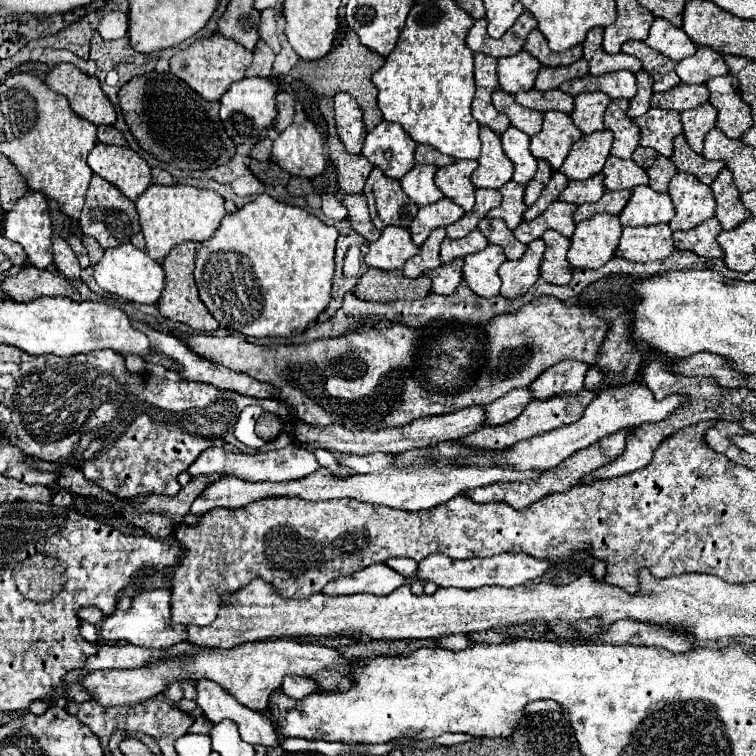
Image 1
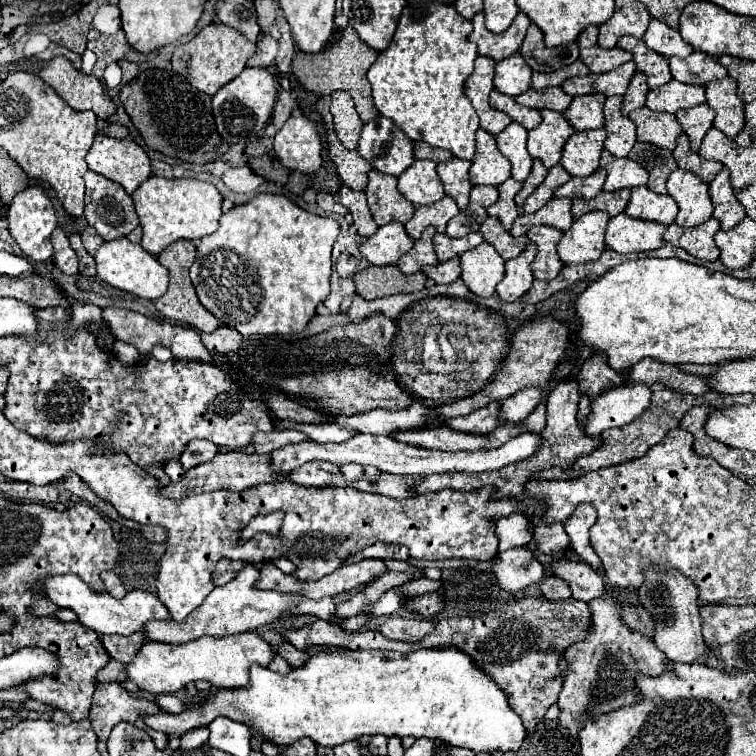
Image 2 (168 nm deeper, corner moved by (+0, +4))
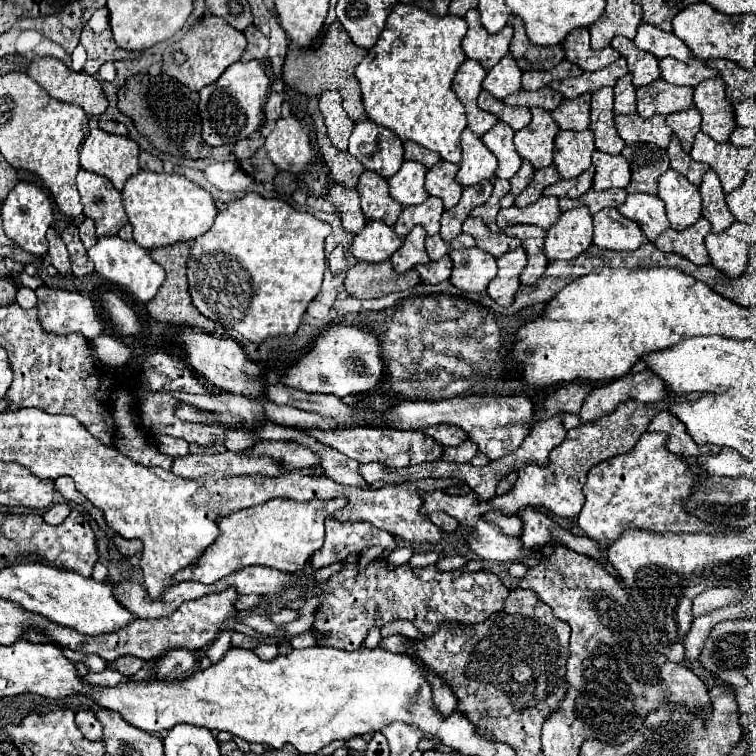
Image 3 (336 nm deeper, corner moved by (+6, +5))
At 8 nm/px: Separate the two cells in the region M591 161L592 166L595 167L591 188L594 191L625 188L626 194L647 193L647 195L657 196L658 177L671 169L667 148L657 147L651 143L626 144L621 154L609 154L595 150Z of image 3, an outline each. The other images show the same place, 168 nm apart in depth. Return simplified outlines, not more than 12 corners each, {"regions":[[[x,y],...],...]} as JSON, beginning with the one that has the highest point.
{"regions":[[[626,144],[631,181],[626,194],[657,196],[658,177],[671,169],[667,148]],[[595,150],[592,188],[625,188],[631,181],[622,154]]]}

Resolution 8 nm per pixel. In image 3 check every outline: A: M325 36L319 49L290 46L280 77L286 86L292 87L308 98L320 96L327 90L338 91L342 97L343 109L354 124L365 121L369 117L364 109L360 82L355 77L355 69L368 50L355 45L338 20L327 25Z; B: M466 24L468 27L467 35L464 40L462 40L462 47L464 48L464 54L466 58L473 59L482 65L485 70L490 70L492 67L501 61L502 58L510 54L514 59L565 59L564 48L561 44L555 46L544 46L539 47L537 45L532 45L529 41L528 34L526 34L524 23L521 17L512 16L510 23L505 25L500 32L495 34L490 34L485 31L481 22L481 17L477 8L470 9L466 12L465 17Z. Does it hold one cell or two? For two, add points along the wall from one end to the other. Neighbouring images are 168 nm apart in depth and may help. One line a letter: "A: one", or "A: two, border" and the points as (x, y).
A: one
B: two, border (511, 23), (512, 37), (508, 45), (509, 53)

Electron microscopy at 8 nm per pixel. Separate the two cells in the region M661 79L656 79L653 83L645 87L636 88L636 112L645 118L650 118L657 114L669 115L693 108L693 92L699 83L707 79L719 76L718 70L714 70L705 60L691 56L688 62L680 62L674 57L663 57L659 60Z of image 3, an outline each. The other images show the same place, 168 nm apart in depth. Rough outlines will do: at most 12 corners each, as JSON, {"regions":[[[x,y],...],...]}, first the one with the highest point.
{"regions":[[[674,57],[659,60],[661,79],[695,88],[719,76],[705,60]],[[656,79],[636,88],[645,118],[693,108],[694,88]]]}

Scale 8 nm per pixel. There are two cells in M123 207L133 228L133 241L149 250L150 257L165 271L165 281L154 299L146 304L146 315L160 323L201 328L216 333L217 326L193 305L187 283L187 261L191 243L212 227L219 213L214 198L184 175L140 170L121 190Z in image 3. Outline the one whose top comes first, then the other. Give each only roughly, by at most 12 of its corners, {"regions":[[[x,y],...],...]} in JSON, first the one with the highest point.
{"regions":[[[140,170],[121,190],[133,241],[192,243],[219,213],[184,175]],[[191,243],[149,250],[165,281],[146,315],[160,323],[217,326],[193,305],[187,283]]]}

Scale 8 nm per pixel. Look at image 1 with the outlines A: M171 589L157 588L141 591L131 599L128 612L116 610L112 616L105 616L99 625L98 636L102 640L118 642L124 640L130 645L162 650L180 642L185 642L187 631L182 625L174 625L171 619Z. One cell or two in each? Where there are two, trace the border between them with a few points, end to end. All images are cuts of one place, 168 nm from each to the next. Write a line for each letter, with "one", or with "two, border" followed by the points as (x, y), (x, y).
A: one

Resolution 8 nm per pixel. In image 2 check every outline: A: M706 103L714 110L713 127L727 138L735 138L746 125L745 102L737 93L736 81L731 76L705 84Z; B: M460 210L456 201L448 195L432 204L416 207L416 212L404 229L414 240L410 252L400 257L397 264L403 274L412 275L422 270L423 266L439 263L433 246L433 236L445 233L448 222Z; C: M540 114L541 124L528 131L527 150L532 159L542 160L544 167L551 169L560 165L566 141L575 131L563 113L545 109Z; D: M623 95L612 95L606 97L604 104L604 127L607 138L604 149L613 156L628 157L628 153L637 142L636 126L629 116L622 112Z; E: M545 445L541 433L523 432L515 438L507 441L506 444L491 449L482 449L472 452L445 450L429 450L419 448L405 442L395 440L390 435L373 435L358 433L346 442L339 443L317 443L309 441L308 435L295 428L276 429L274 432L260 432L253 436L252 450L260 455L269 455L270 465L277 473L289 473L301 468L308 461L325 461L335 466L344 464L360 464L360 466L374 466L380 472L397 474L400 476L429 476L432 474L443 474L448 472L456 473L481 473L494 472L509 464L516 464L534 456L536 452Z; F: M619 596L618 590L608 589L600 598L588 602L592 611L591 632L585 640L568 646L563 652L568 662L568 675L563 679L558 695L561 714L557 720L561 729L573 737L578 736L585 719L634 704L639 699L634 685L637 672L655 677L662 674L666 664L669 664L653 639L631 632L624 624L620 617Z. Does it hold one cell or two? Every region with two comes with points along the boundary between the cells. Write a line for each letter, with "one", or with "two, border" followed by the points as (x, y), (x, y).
A: one
B: two, border (437, 232), (432, 226), (428, 226), (419, 235), (419, 238), (414, 241)
C: one
D: one
E: two, border (308, 441), (284, 444), (269, 455)
F: one

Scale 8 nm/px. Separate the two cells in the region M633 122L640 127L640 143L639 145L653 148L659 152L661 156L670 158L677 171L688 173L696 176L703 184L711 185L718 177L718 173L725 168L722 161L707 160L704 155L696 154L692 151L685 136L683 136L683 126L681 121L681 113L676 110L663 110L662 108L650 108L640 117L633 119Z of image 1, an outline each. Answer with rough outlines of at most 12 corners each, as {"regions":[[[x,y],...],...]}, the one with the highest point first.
{"regions":[[[650,108],[633,119],[639,145],[672,157],[681,113]],[[675,136],[670,160],[677,171],[713,184],[725,168]]]}

